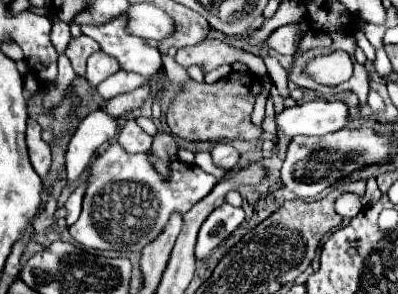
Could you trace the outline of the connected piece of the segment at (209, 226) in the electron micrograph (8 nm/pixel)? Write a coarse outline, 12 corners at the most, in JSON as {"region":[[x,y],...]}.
{"region":[[222,203],[202,223],[196,257],[204,259],[244,221],[240,207]]}

